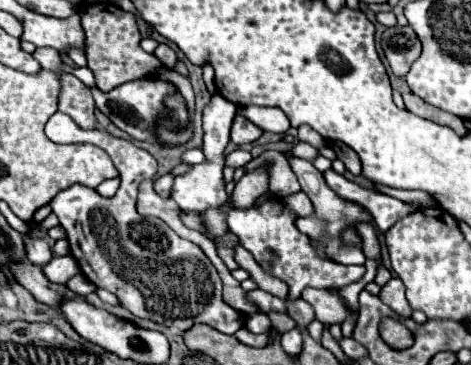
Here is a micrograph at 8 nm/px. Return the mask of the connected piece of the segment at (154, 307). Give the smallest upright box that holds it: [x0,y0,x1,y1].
[46,111,246,335]

